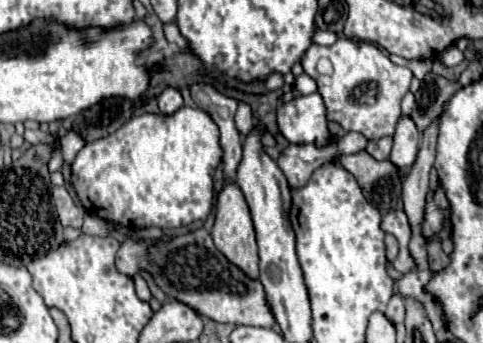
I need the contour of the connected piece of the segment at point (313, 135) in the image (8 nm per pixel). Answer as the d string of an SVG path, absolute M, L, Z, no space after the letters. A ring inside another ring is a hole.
M319 93L297 97L277 109L277 123L289 143L313 143L325 147L331 143L327 129L327 111Z

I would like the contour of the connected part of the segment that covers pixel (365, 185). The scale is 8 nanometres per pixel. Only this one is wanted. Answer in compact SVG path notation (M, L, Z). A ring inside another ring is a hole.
M367 151L339 157L345 167L359 183L365 199L381 213L401 207L401 171L389 159L377 161Z

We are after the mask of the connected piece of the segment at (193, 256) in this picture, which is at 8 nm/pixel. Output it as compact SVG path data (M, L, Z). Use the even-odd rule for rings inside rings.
M207 227L173 237L169 243L159 243L153 247L137 241L135 235L131 235L127 243L121 243L115 265L121 273L129 277L139 273L141 269L147 269L155 277L157 285L165 291L165 295L187 303L197 313L213 321L255 327L275 325L273 311L267 303L261 281L247 277L239 267L225 259L225 255L221 255L221 251L217 251L217 247L213 245Z

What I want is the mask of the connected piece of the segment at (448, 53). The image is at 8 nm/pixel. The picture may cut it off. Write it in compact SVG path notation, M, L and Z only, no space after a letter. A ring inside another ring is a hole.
M449 47L449 49L445 49L445 51L441 53L441 63L447 65L447 67L455 67L455 65L459 65L463 59L465 59L465 55L463 55L463 51L459 51L457 47Z

